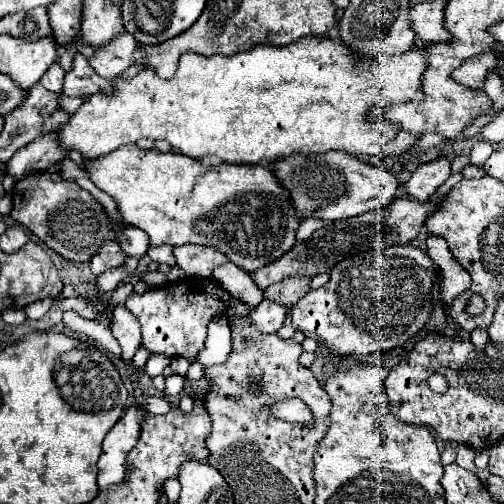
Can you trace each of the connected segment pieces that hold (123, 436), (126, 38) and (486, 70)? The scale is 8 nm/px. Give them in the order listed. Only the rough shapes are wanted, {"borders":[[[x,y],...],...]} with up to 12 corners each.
{"borders":[[[135,404],[105,436],[99,488],[119,484],[147,416]],[[115,36],[95,50],[89,64],[101,78],[131,66],[135,38]],[[495,54],[471,56],[453,70],[453,80],[469,90],[483,82],[497,66]]]}

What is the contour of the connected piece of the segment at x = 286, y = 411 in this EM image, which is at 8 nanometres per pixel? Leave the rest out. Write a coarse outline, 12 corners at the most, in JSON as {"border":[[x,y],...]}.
{"border":[[279,400],[273,414],[309,426],[313,414],[303,400]]}

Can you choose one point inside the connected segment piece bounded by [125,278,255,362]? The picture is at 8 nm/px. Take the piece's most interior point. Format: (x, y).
(174, 318)

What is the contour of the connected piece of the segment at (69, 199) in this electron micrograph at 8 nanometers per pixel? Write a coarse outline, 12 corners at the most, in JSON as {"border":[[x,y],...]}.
{"border":[[59,174],[15,182],[13,220],[71,262],[105,240],[141,258],[149,238],[113,222]]}

